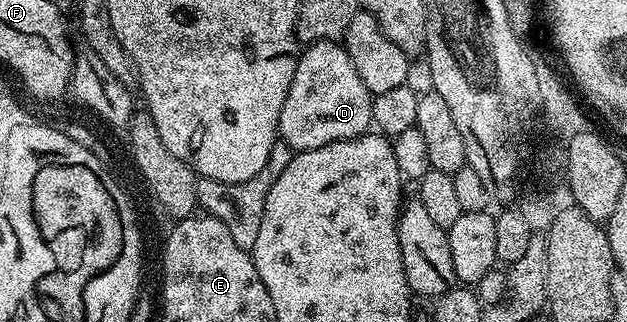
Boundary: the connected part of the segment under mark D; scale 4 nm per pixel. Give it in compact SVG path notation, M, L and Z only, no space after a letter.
M338 41L313 42L300 53L299 63L293 72L293 84L289 84L289 96L279 117L279 138L290 144L292 151L321 148L330 142L340 142L346 138L359 138L372 129L371 103L372 94L361 84L353 60L349 60L346 49Z

